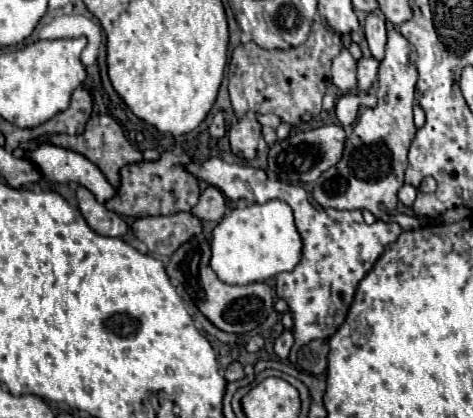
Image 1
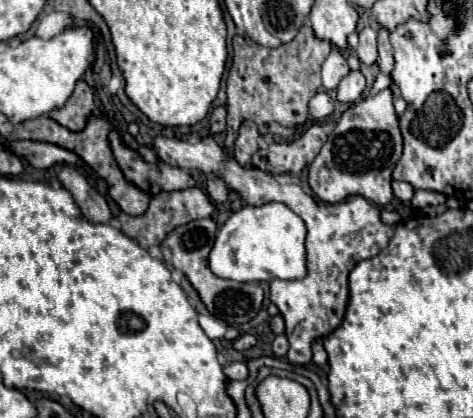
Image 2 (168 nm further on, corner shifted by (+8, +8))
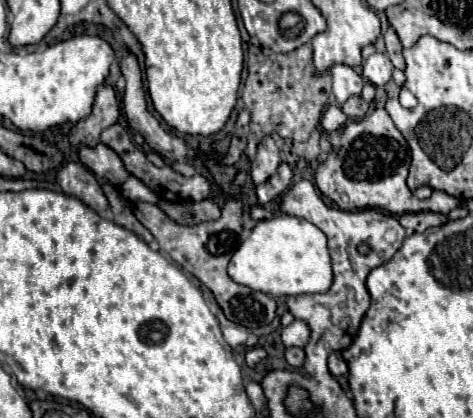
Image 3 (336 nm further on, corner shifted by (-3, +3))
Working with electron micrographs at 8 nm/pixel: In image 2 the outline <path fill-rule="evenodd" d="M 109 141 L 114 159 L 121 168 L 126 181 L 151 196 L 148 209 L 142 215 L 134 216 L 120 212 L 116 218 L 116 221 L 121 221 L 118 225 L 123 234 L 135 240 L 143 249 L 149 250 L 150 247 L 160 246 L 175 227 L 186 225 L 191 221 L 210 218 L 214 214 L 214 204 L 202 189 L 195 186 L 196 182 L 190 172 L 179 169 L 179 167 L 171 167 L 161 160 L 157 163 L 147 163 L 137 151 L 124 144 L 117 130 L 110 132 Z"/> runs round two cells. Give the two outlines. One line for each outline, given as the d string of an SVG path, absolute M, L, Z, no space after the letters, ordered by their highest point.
M119 131L110 132L109 141L114 159L126 181L145 191L149 196L163 191L183 190L195 186L196 182L188 171L171 167L161 160L157 163L144 161L137 151L124 144Z
M194 186L189 189L163 191L153 195L151 196L148 209L142 215L134 216L120 212L116 221L121 221L121 224L118 223L118 225L126 237L135 240L143 249L149 250L150 247L160 246L175 227L186 225L186 223L191 223L191 221L210 218L214 212L215 206L212 204L209 196L202 189Z

